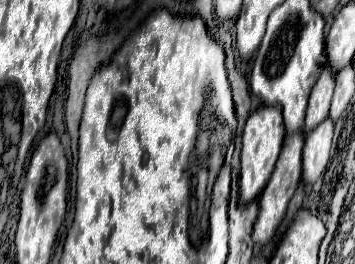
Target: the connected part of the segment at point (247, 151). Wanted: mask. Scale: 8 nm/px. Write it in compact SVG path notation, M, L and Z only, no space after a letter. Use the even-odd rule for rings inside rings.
M262 106L250 114L242 134L242 168L240 168L240 202L242 204L258 200L260 192L264 190L264 184L268 184L274 164L278 160L278 154L282 150L284 134L286 134L284 120L278 106Z

